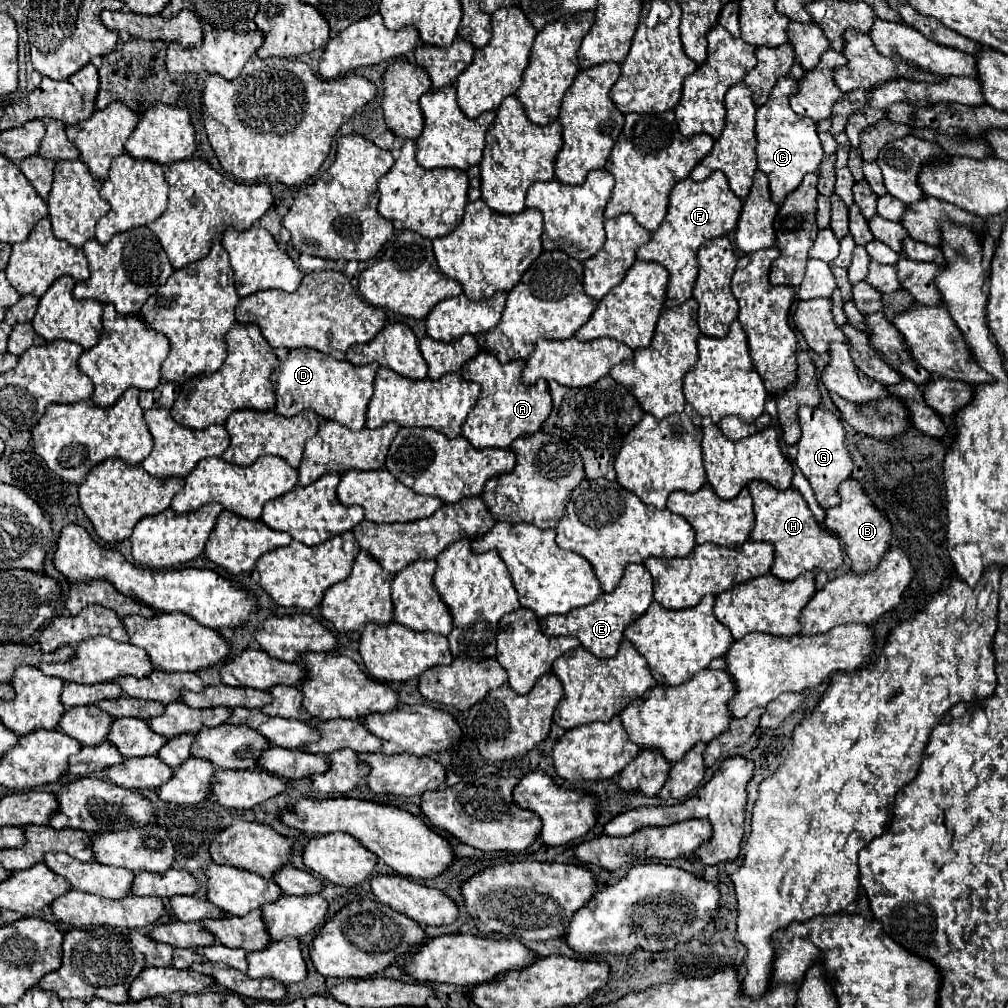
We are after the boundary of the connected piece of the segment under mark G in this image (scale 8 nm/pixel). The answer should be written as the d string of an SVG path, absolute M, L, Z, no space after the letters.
M802 406L802 410L798 410L798 420L800 420L800 426L802 426L802 438L798 442L796 466L808 478L818 504L824 510L828 510L828 508L832 508L840 502L838 486L854 470L854 464L852 464L848 448L846 448L846 432L844 432L844 426L842 426L840 418L834 412L822 408L822 406L818 406L818 408Z

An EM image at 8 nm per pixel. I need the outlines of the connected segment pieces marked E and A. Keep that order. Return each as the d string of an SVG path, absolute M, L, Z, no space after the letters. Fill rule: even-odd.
M630 564L626 566L626 572L620 580L620 584L616 586L614 592L608 592L608 594L600 594L596 602L588 604L586 608L576 608L564 616L546 616L540 620L540 630L546 634L546 636L576 636L580 640L580 644L594 656L614 656L620 648L620 642L624 638L624 628L634 622L636 618L640 618L648 606L652 604L652 576L650 572L642 566L642 564Z
M480 352L476 354L464 368L462 374L468 376L470 382L478 382L482 386L478 404L468 414L462 436L476 448L508 448L516 438L536 434L542 428L542 422L548 418L552 410L552 398L546 380L538 380L534 386L524 386L520 382L520 374L524 368L524 360L502 364L492 354Z

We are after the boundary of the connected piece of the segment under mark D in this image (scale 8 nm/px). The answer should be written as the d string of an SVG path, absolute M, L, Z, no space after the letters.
M292 350L274 372L274 410L280 416L296 416L298 412L314 410L320 418L336 420L350 430L362 430L366 424L368 402L374 394L376 370L376 364L354 366L348 360L334 360L318 350Z

